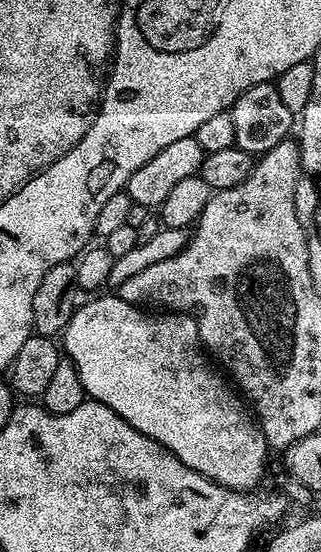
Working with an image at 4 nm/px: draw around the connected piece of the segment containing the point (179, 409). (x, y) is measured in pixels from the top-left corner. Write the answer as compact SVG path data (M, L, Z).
M103 296L92 297L95 298L92 302L79 306L61 333L62 353L66 361L77 368L84 395L113 408L113 412L133 424L137 432L164 446L177 456L177 460L181 460L181 464L201 472L201 476L230 490L254 491L267 470L269 447L263 429L244 399L205 353L203 341L199 339L198 321L189 314L151 313L117 296L99 297Z

